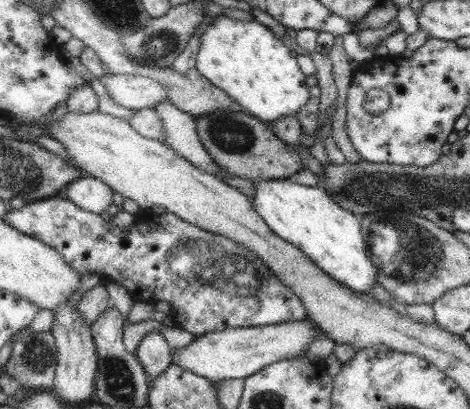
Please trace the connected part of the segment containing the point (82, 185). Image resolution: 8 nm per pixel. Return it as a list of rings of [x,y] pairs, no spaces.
[[[86,176],[66,186],[65,195],[78,208],[100,214],[111,205],[112,193],[105,182]]]

